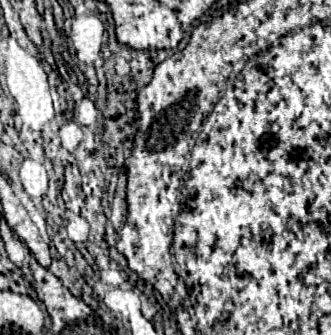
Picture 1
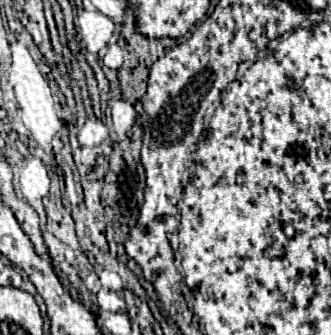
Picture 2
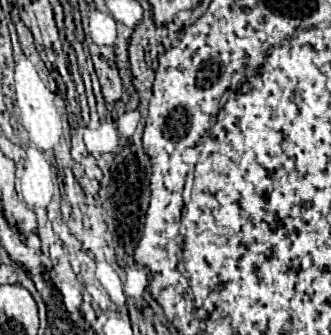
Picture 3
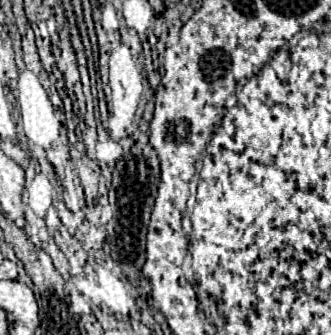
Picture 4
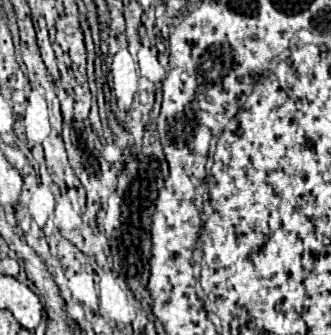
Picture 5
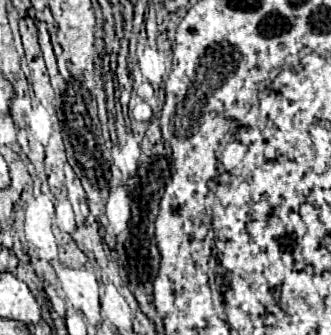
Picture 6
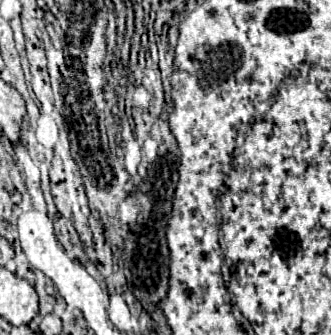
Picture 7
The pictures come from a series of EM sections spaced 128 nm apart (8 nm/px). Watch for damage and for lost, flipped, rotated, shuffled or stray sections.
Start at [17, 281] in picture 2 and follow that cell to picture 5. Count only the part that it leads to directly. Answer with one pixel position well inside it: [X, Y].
[7, 267]

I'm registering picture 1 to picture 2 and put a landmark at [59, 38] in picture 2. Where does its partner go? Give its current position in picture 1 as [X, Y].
[59, 38]

